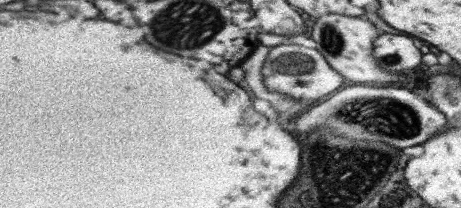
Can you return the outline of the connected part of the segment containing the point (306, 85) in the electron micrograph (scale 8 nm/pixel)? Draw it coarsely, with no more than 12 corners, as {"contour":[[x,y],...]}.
{"contour":[[326,62],[304,74],[273,73],[269,91],[312,102],[334,94],[344,78]]}

